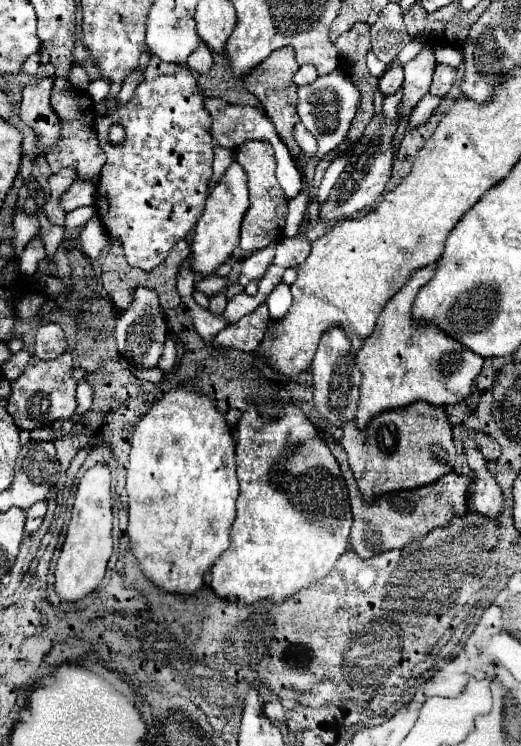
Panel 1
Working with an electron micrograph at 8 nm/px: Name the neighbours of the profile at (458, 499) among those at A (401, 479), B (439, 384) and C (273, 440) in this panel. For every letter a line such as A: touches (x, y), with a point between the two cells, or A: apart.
A: touches (384, 493)
B: apart
C: touches (345, 485)

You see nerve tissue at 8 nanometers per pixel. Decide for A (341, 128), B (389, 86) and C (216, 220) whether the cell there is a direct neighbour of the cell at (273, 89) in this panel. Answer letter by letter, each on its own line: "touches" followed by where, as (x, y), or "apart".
A: touches (297, 104)
B: apart
C: apart

